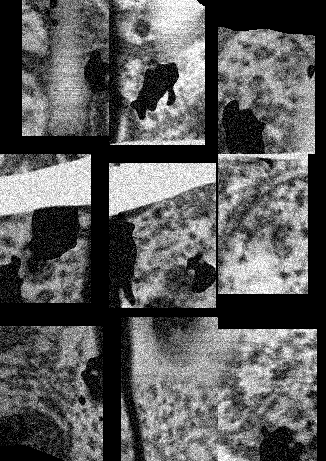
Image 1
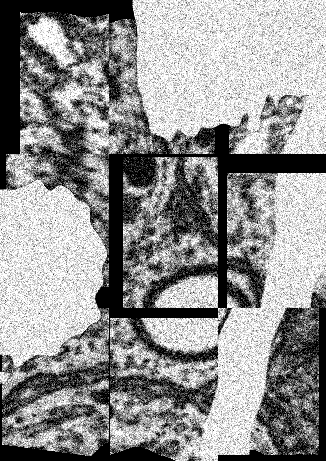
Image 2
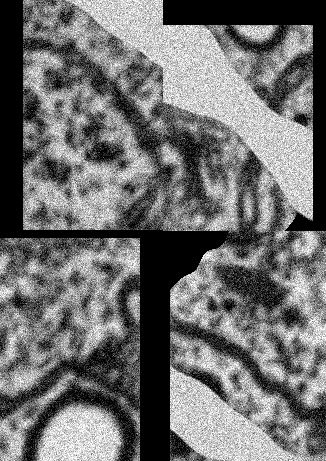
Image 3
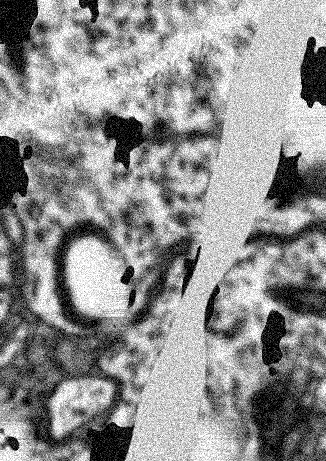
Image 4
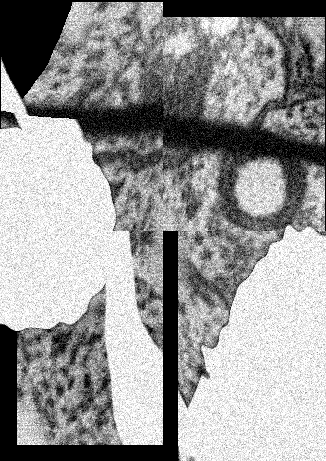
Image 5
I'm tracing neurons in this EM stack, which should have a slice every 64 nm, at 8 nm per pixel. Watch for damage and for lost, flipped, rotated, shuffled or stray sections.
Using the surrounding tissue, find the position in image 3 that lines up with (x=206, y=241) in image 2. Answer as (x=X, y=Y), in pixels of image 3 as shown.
(x=17, y=406)

